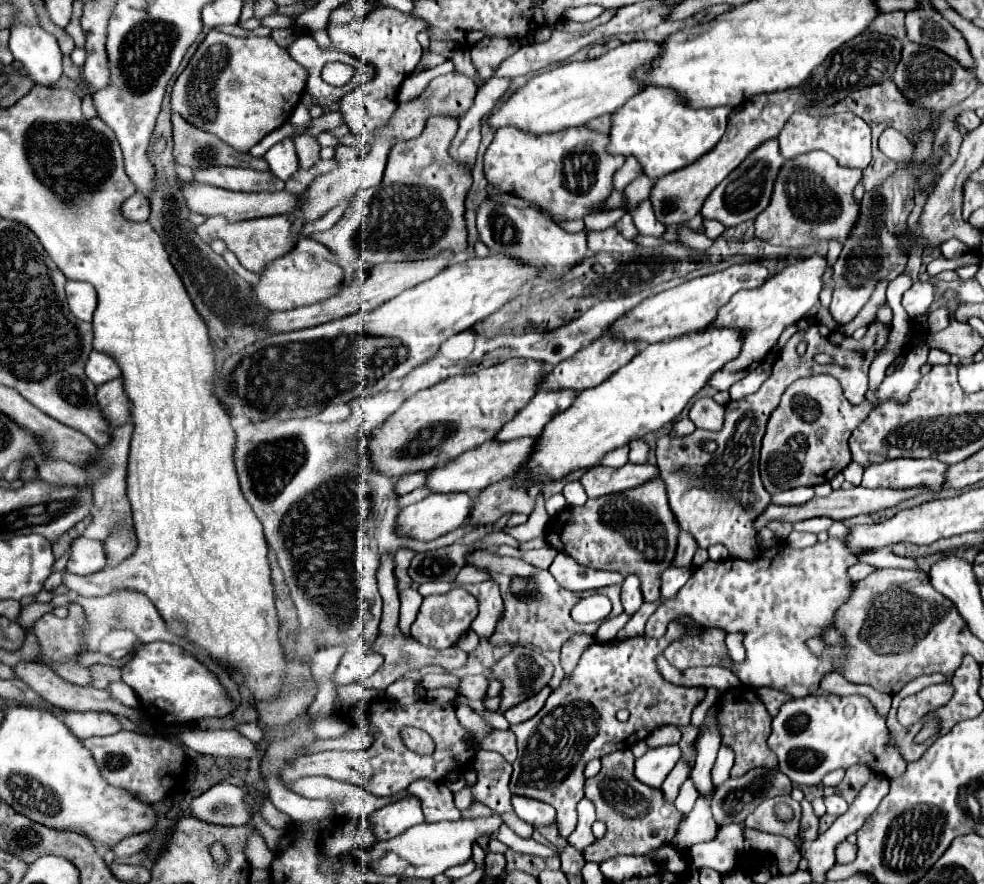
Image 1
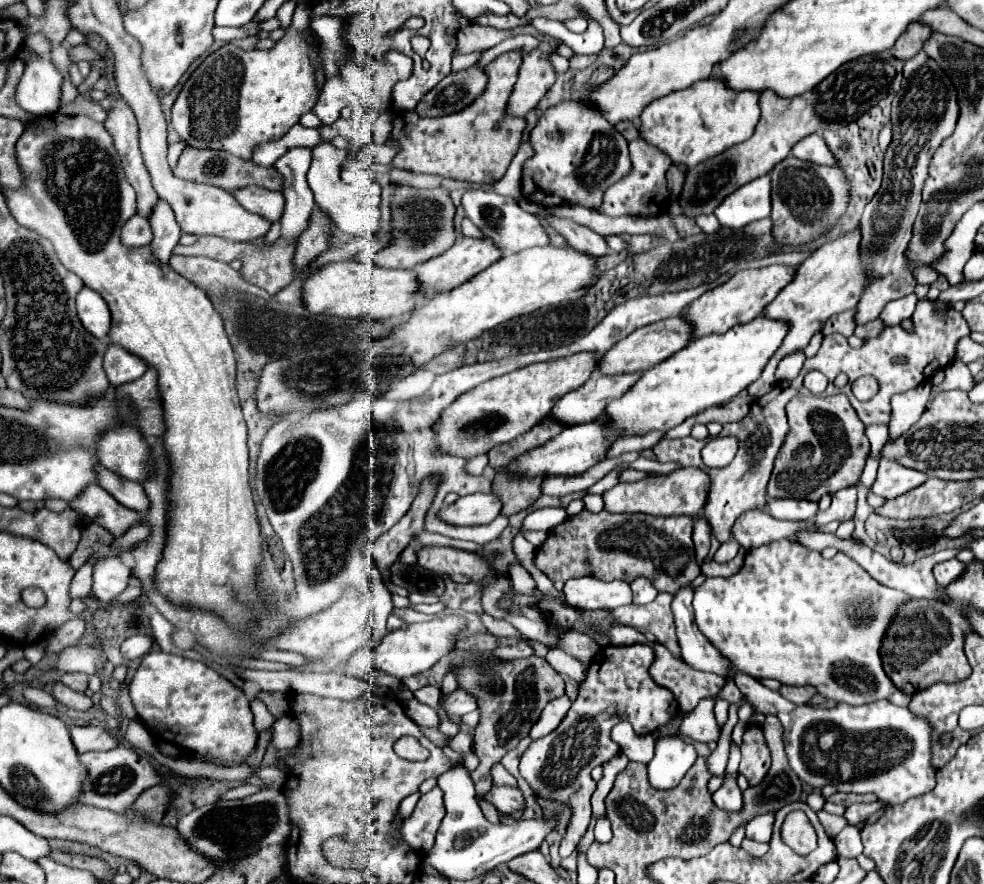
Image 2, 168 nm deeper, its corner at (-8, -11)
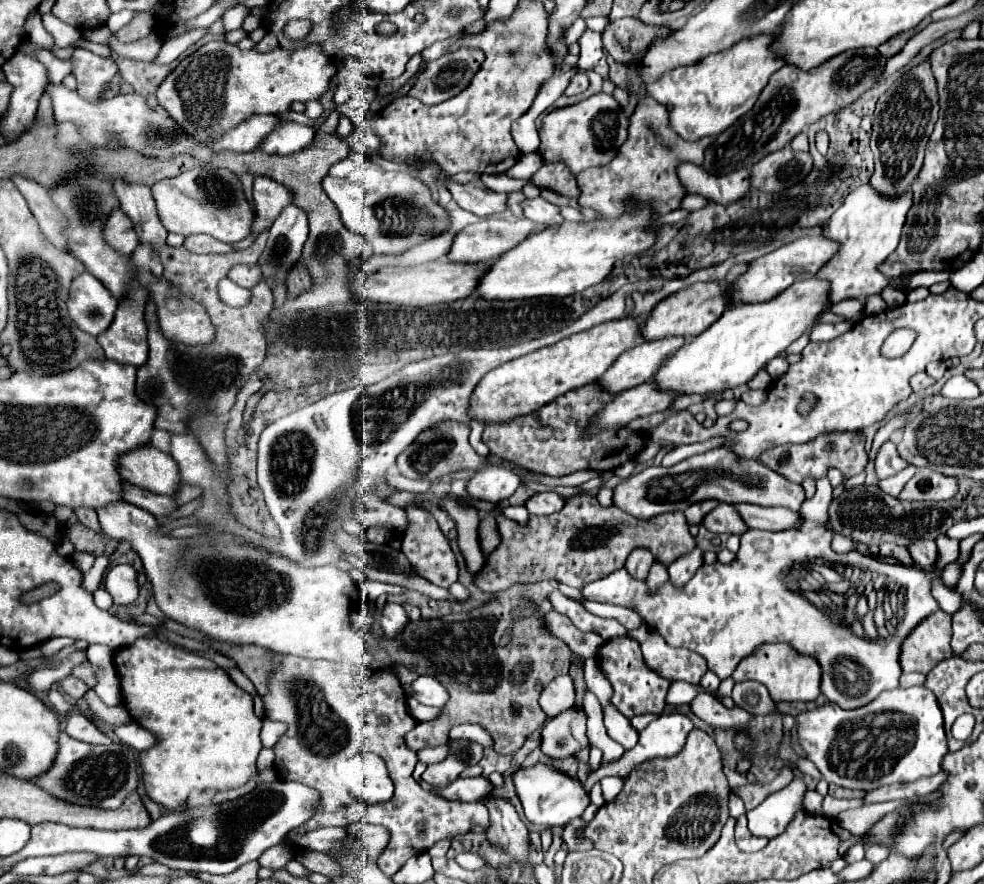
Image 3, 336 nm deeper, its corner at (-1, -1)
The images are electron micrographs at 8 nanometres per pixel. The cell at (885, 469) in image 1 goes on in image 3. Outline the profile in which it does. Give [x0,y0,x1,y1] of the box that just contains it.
[875,442,909,480]

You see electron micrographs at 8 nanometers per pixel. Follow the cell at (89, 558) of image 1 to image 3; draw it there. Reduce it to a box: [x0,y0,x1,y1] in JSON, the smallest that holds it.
[105,564,139,604]

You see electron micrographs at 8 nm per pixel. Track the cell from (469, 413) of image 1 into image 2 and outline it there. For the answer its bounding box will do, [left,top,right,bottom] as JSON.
[436,352,596,458]

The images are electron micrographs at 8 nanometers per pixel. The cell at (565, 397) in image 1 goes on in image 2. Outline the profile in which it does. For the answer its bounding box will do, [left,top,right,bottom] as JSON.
[550,372,640,426]

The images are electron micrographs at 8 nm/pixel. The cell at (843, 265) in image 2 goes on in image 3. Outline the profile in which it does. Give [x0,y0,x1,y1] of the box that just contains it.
[819,184,950,304]

